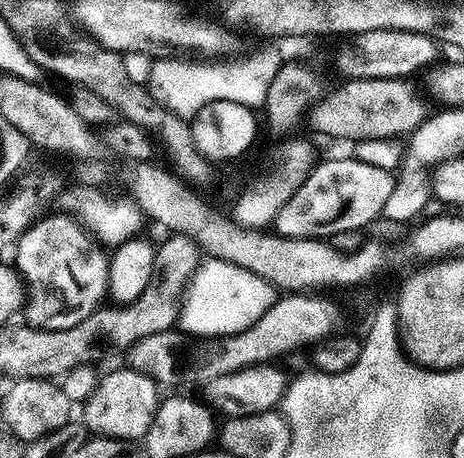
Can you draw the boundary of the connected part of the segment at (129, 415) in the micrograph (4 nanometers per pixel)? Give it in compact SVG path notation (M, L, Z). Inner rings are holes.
M122 366L122 371L102 374L95 393L86 400L84 426L89 426L94 436L105 435L108 439L144 440L157 417L157 409L163 400L159 384L149 375L134 371L132 367Z

